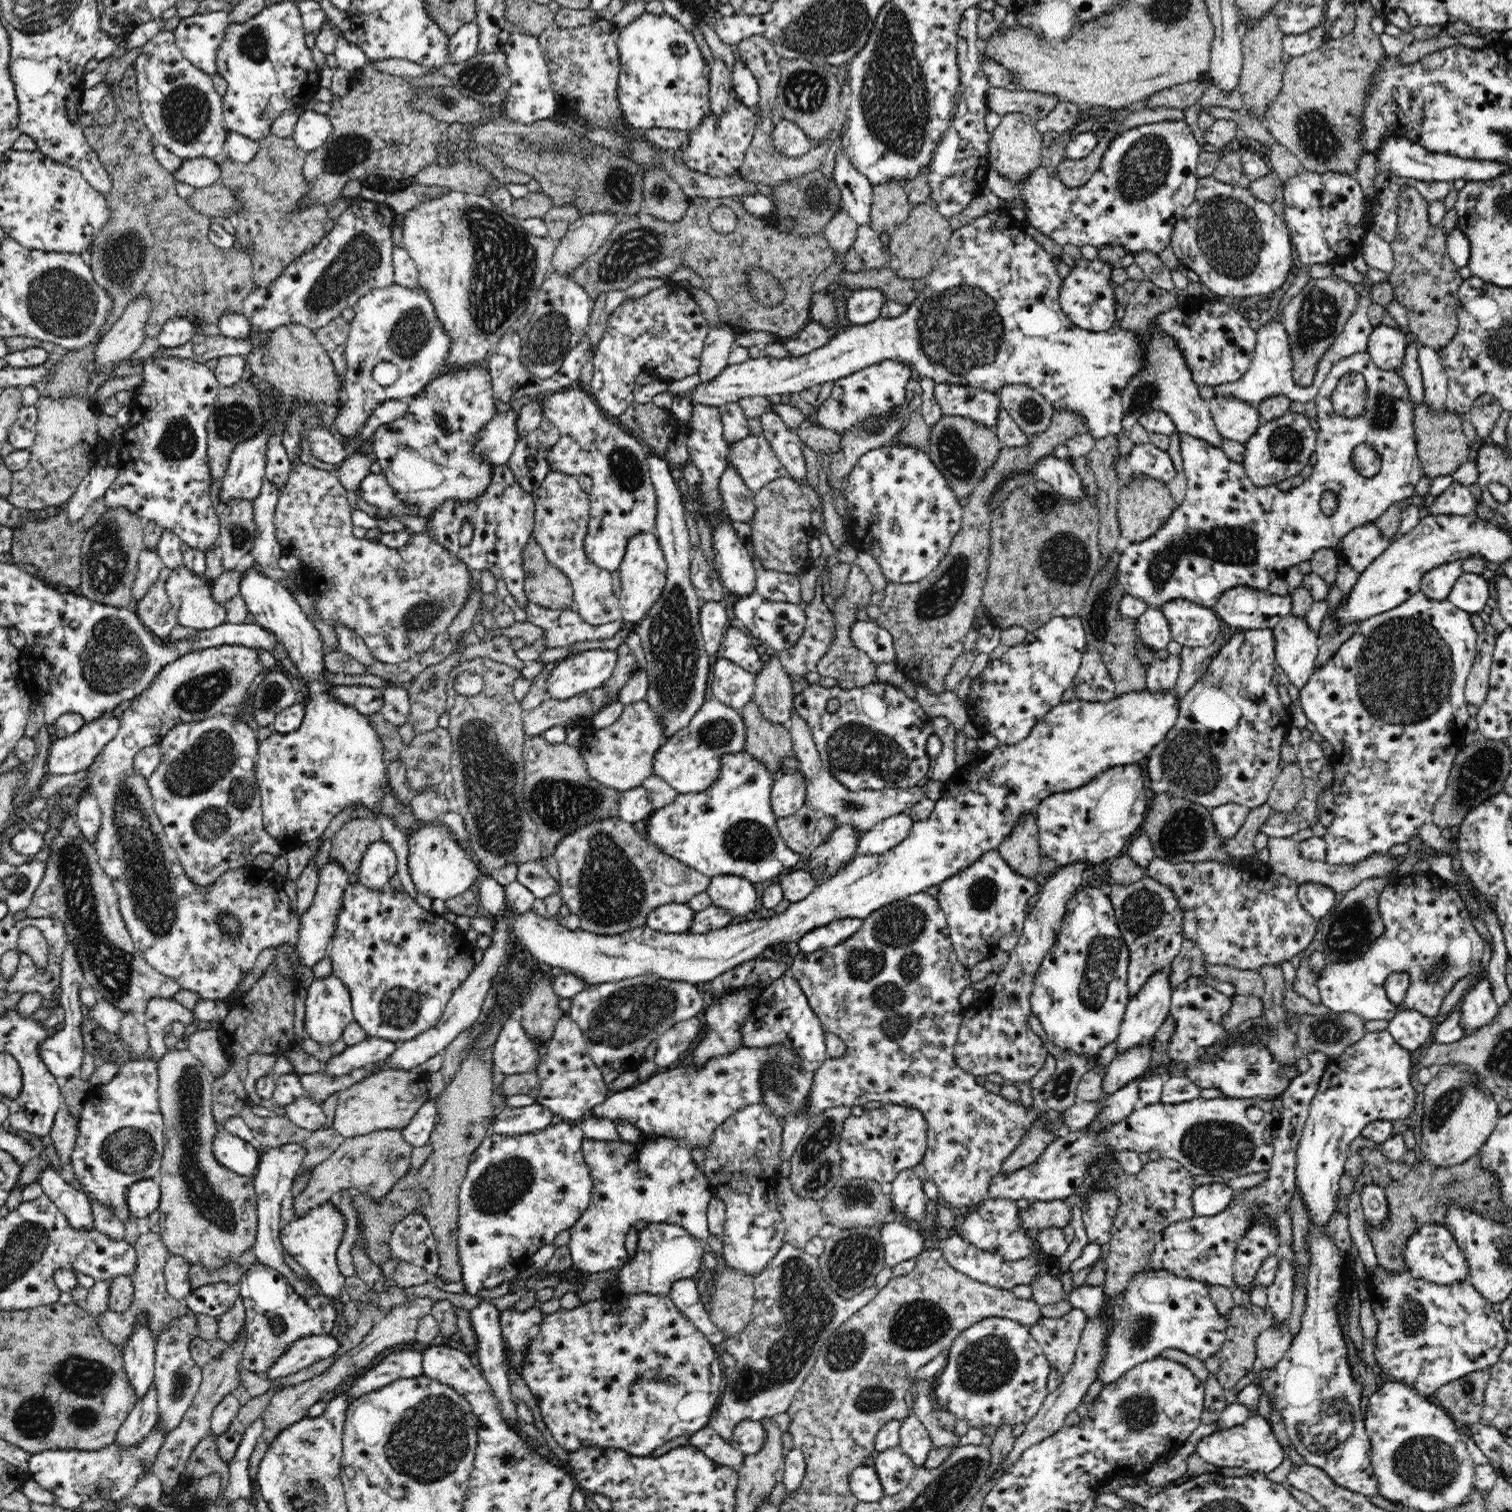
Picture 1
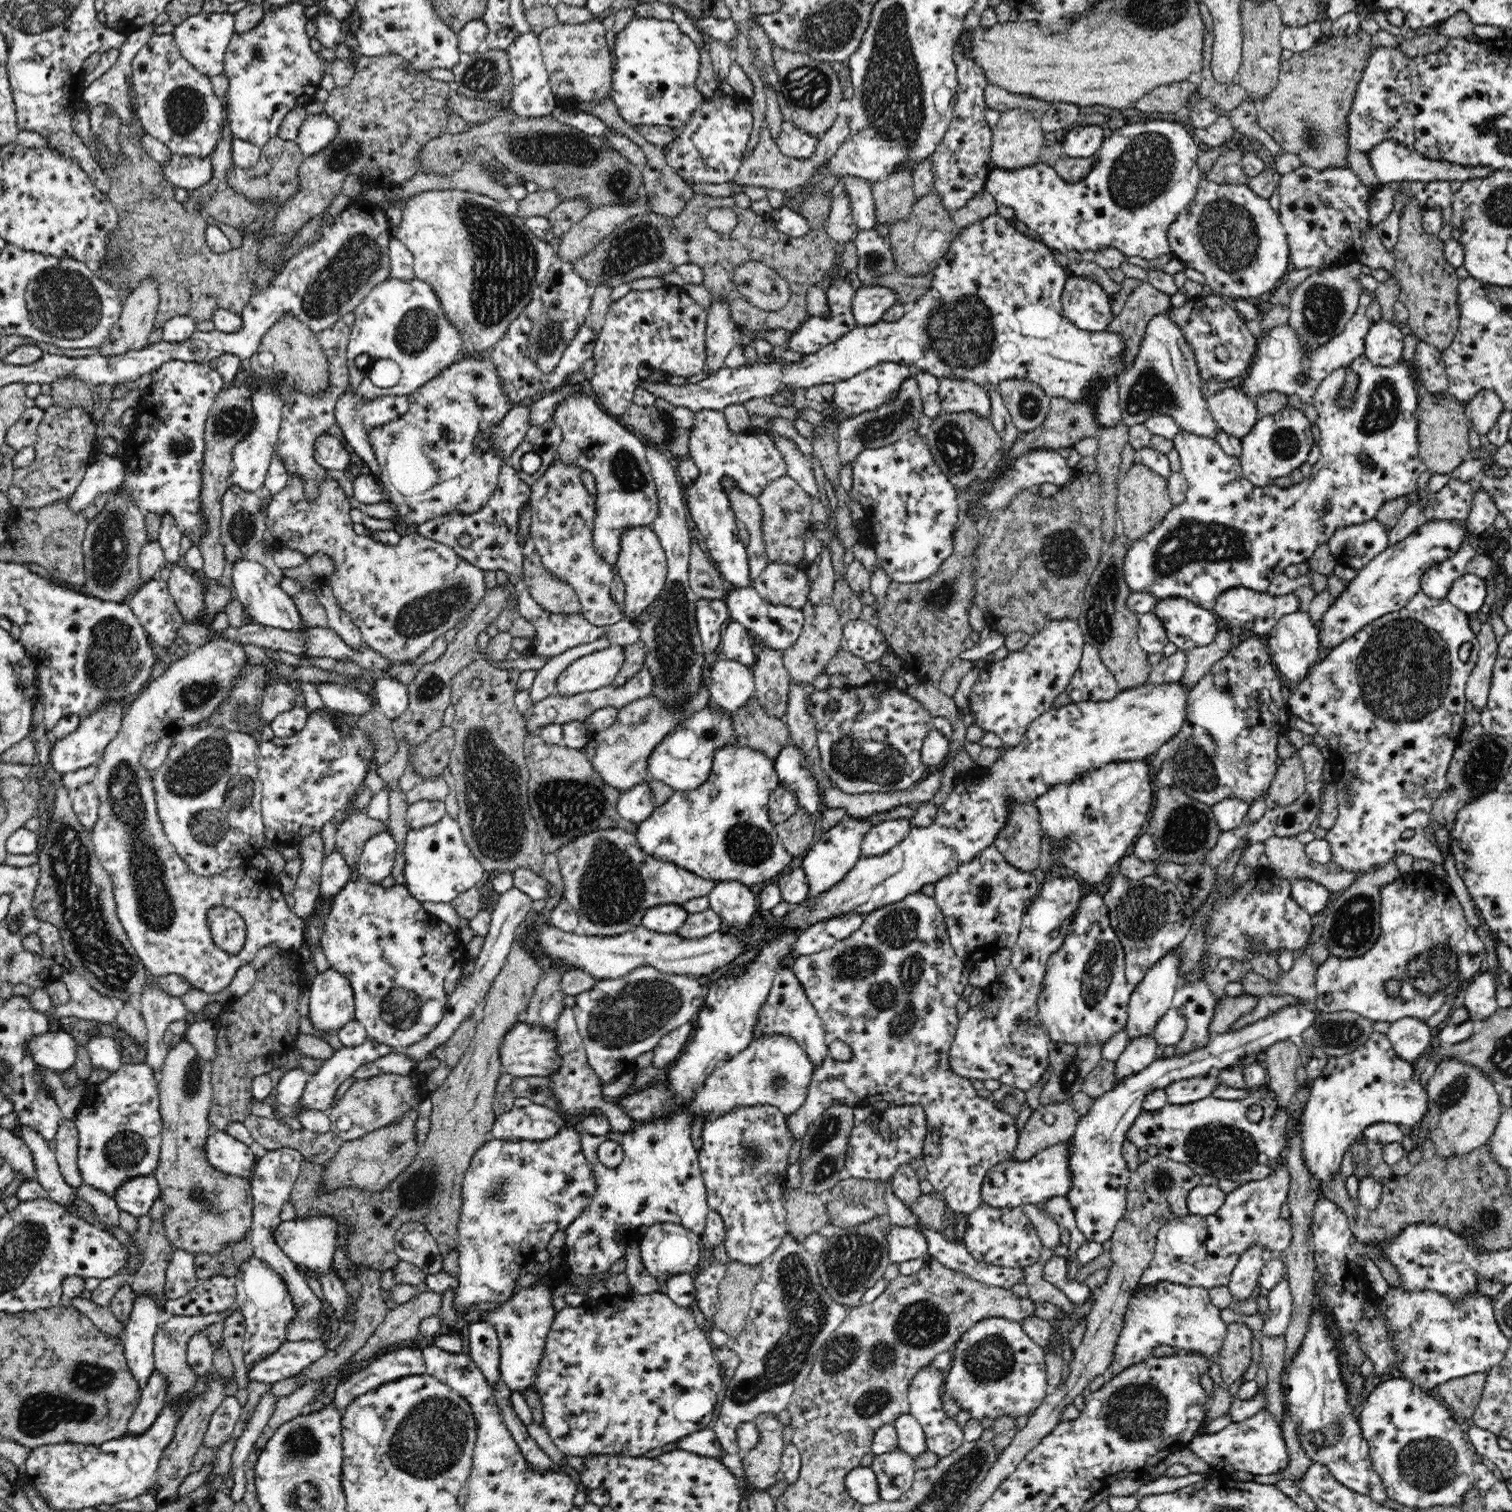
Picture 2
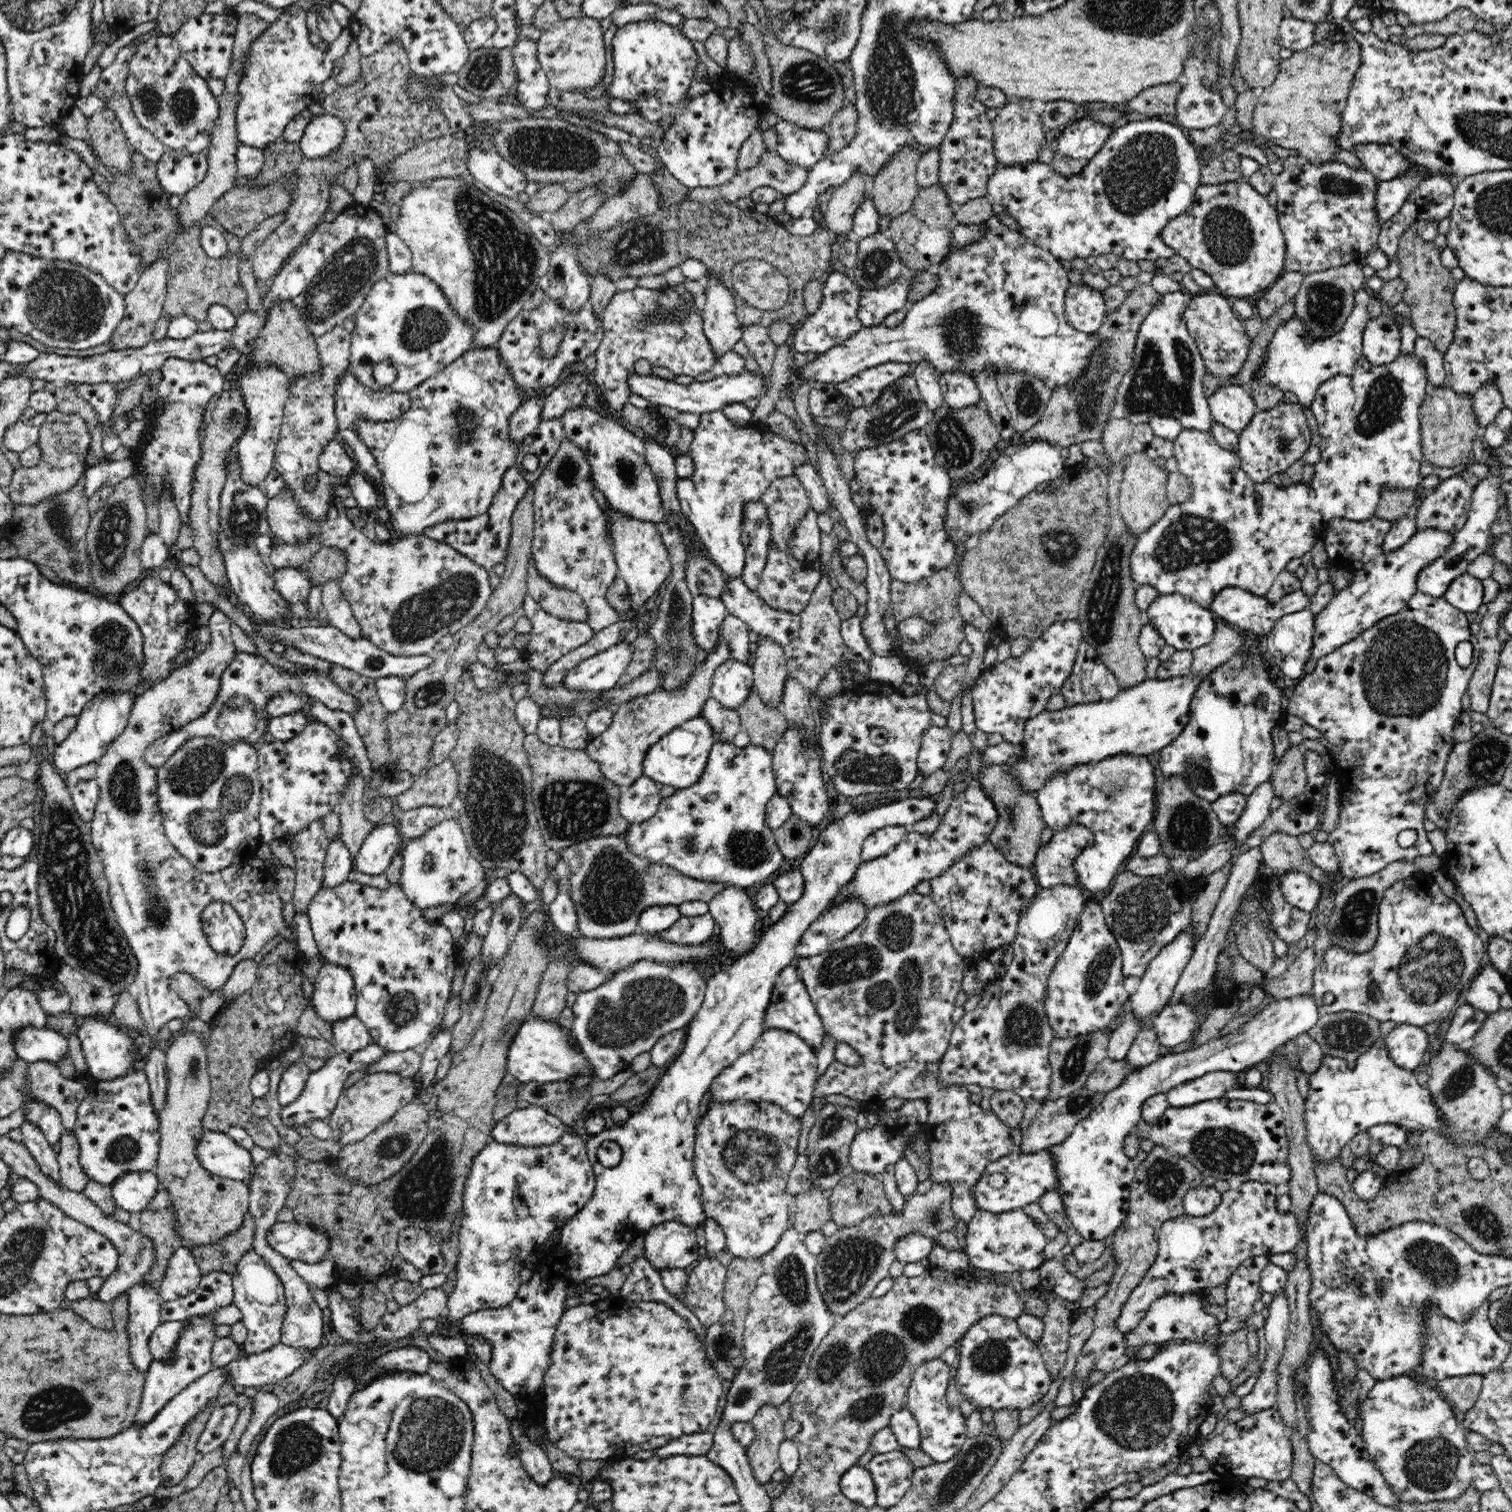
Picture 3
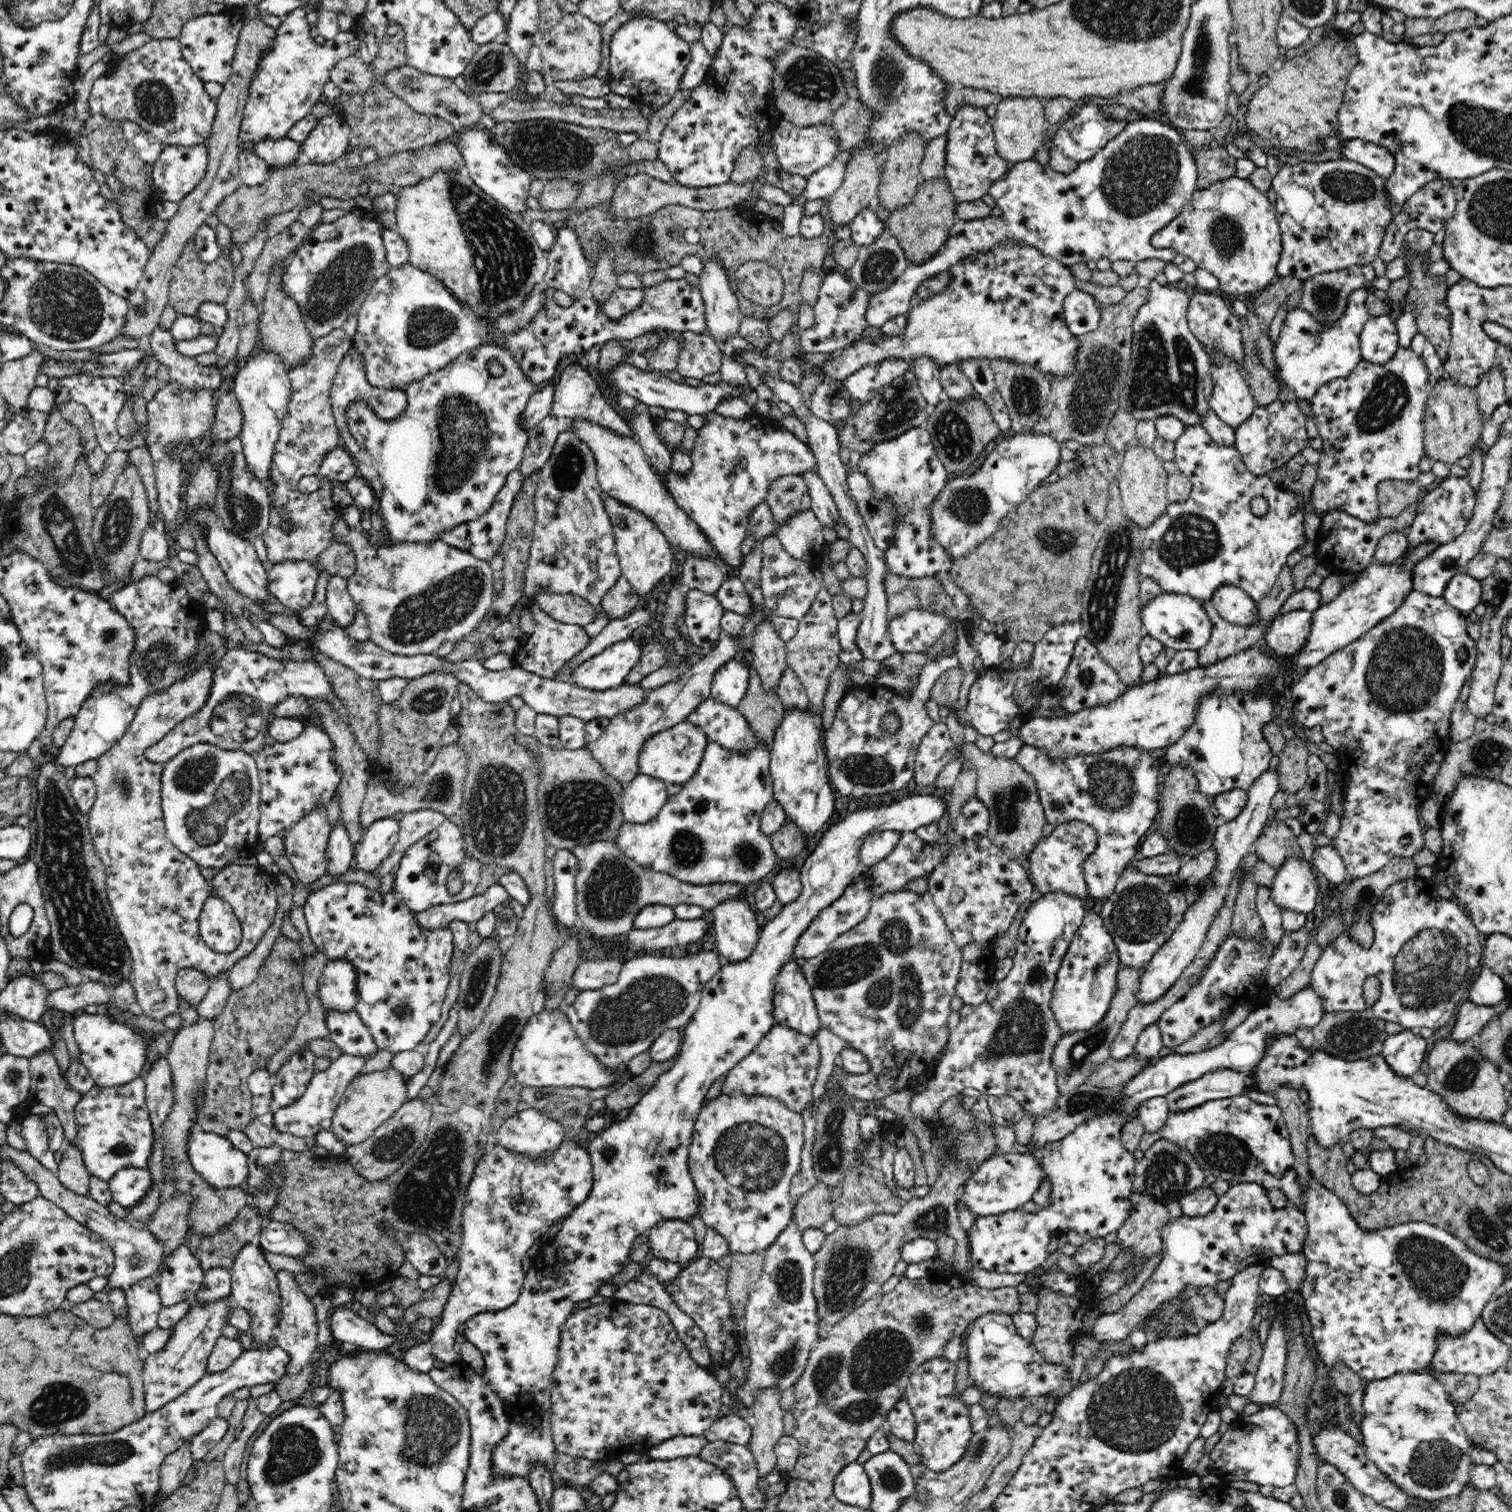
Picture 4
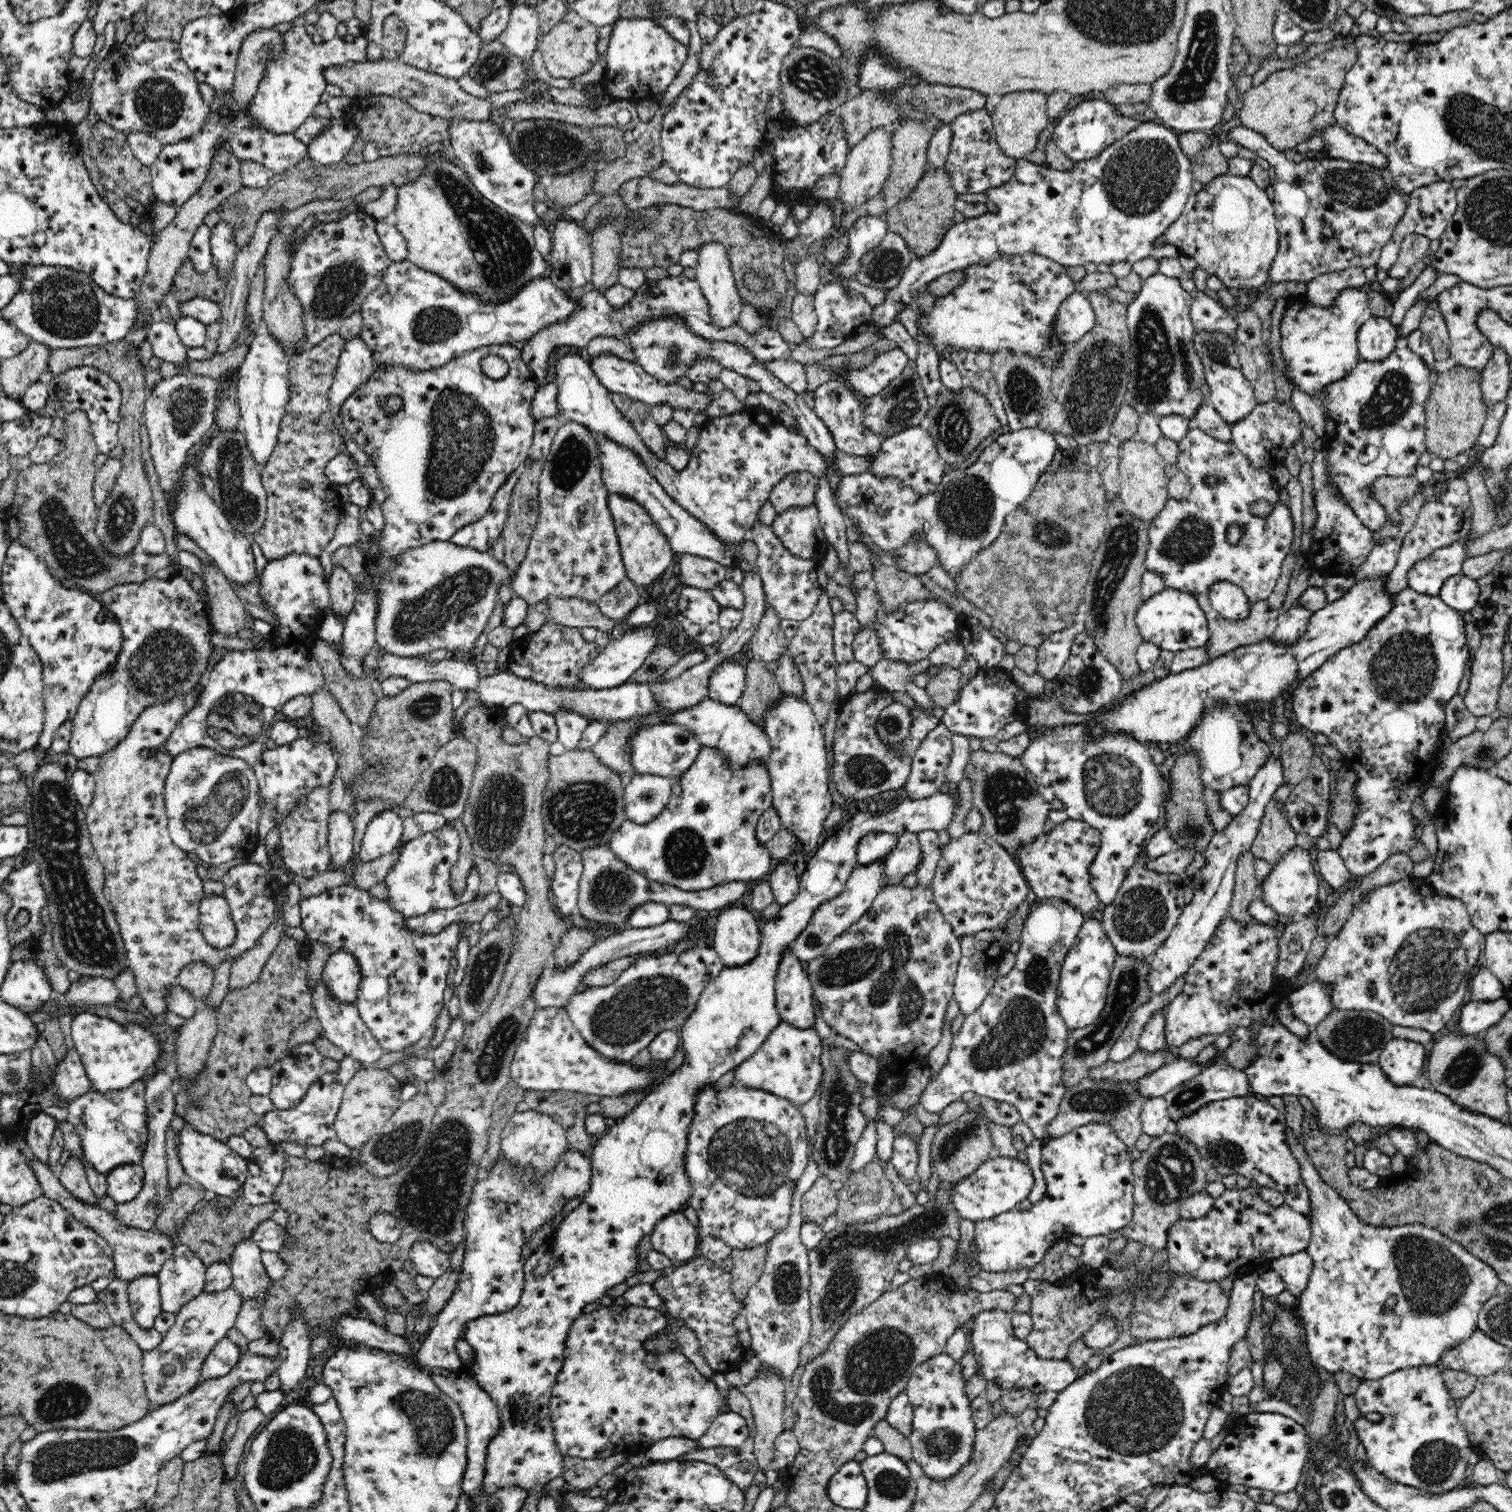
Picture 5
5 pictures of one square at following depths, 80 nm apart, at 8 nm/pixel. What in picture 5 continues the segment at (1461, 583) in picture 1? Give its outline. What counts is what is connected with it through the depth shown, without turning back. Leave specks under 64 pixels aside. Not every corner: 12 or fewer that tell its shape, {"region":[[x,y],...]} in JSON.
{"region":[[1460,572],[1444,581],[1438,595],[1466,612],[1478,603],[1476,580]]}

